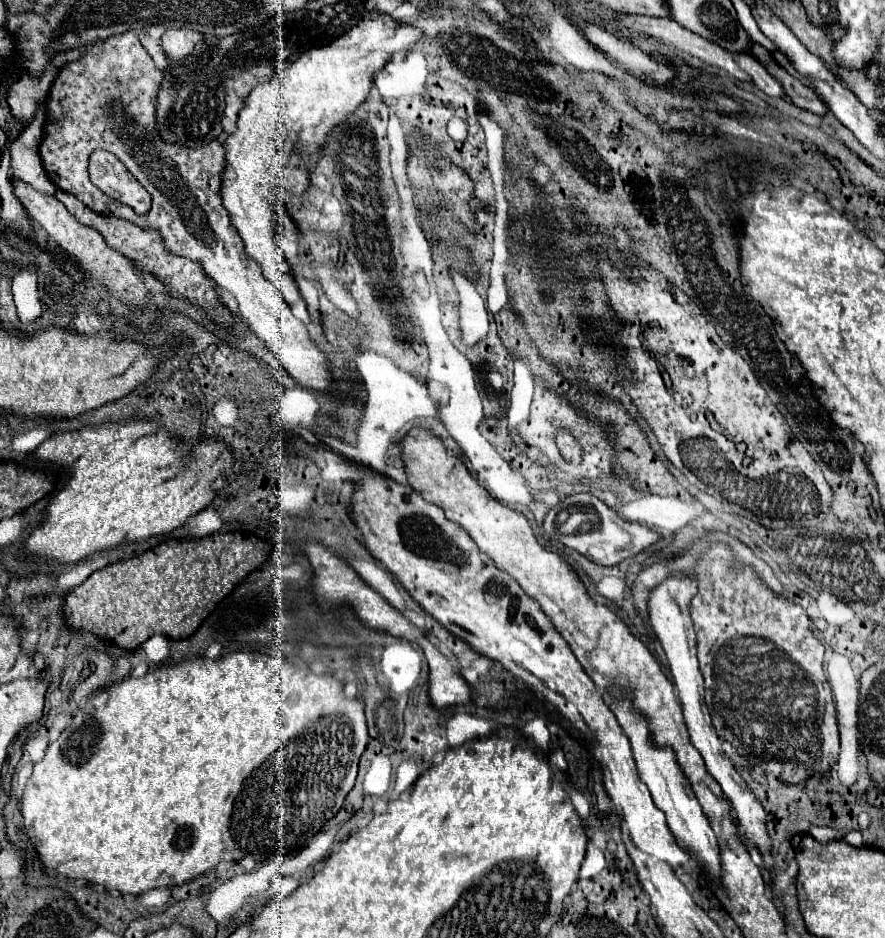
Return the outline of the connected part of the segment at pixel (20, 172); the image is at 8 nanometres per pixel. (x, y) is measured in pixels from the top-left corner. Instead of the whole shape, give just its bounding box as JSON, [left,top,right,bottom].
[10,105,56,195]

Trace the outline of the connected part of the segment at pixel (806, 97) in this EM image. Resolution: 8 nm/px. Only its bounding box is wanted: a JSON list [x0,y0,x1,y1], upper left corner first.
[752,45,828,115]

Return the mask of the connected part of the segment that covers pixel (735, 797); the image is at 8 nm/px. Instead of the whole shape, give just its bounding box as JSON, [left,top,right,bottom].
[650,575,774,871]

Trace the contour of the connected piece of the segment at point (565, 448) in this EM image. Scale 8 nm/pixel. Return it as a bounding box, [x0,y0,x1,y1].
[558,431,582,465]

